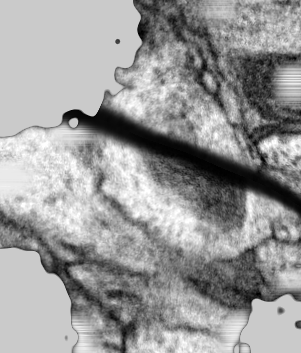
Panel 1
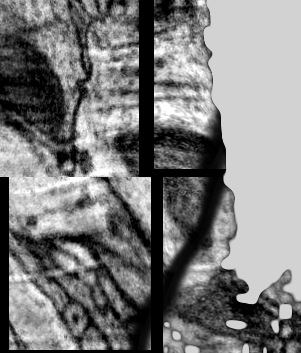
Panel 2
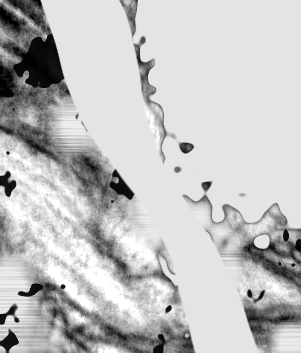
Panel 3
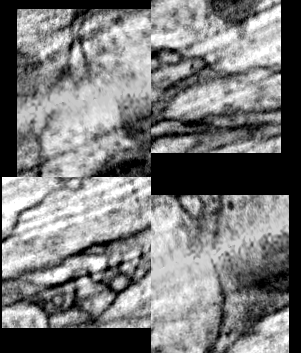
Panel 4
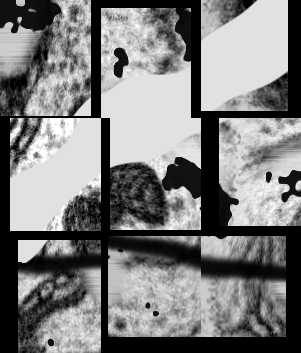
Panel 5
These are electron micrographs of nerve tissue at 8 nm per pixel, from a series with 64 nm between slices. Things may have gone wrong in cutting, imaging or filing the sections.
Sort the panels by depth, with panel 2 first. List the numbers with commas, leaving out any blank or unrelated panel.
2, 1, 4, 3, 5

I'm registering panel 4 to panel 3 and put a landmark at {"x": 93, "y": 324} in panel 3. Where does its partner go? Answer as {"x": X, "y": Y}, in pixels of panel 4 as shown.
{"x": 35, "y": 283}

